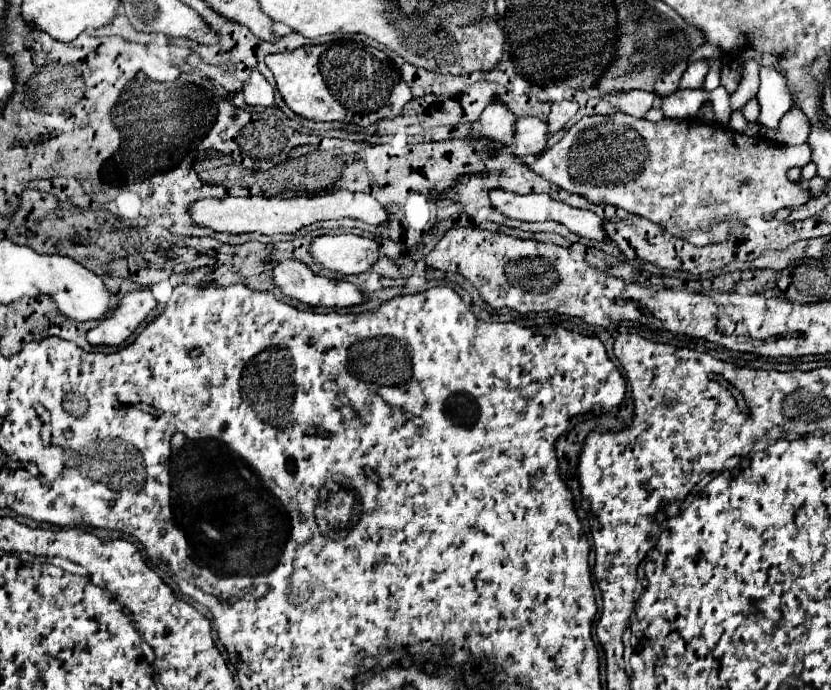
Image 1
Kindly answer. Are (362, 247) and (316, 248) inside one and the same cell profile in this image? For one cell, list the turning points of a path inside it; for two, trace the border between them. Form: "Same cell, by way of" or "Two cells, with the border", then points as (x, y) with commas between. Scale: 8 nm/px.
Same cell, by way of (339, 246)

